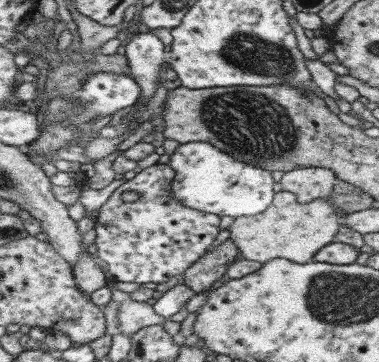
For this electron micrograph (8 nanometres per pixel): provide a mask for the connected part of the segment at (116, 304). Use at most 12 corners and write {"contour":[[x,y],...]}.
{"contour":[[111,289],[106,334],[132,336],[166,317],[147,302]]}

